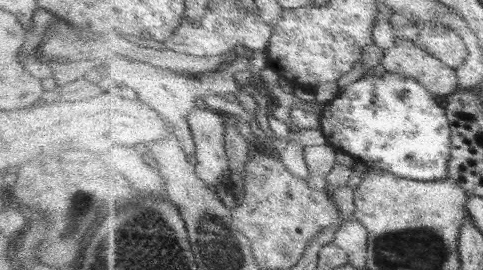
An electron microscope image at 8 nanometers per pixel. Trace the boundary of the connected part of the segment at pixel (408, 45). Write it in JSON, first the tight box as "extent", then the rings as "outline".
{"extent":[382,39,459,103],"outline":[[[397,39],[392,48],[385,49],[382,66],[388,73],[415,78],[443,103],[459,89],[457,69],[450,68],[410,39]]]}

